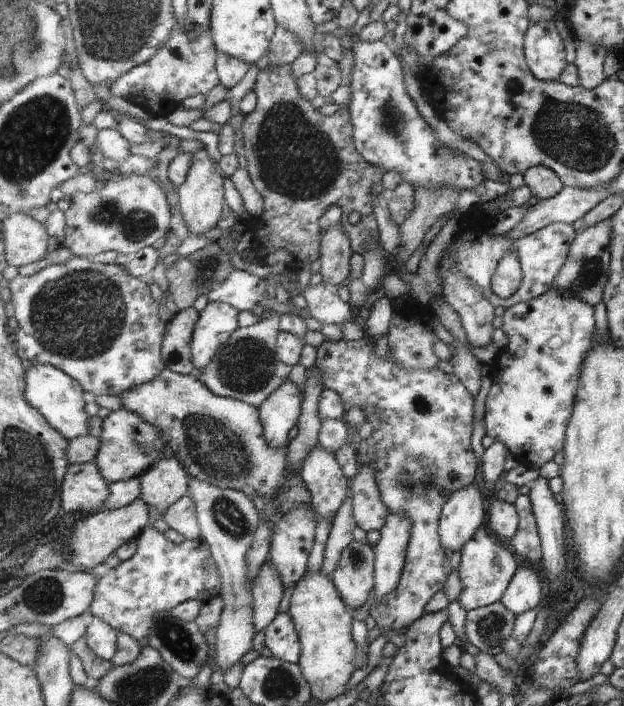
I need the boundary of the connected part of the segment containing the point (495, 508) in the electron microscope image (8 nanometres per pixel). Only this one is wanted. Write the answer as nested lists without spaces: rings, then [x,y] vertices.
[[[496,498],[491,507],[489,526],[504,542],[512,543],[521,527],[521,514],[516,503]]]

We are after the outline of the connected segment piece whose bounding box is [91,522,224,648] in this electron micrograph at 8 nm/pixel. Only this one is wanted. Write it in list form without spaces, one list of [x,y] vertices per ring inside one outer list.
[[[150,523],[136,538],[138,540],[137,553],[127,561],[112,569],[101,578],[98,596],[94,599],[91,612],[95,617],[103,618],[121,633],[127,632],[140,644],[147,647],[151,637],[152,627],[162,611],[173,611],[186,601],[210,602],[216,596],[222,596],[224,581],[217,560],[214,558],[210,545],[202,539],[186,539],[183,543],[175,544],[162,530],[158,530],[154,523]]]

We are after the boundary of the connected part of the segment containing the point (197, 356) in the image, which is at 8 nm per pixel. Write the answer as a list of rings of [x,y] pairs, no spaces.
[[[210,302],[201,313],[194,335],[193,353],[197,370],[203,371],[240,328],[240,310],[230,303]]]

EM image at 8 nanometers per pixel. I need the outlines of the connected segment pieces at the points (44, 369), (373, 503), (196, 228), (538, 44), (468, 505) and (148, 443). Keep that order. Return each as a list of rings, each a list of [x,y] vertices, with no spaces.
[[[39,364],[28,374],[27,396],[29,401],[45,413],[50,424],[59,430],[69,441],[82,435],[90,435],[90,414],[86,410],[86,390],[79,380],[54,365]]]
[[[362,463],[352,484],[355,517],[359,527],[366,533],[381,531],[392,512],[383,499],[375,468],[368,463]]]
[[[204,151],[195,153],[195,161],[192,165],[188,180],[179,188],[180,208],[191,235],[202,236],[214,230],[226,208],[226,190],[224,190],[224,176],[220,174],[218,166],[214,164],[212,156]]]
[[[554,19],[532,24],[525,49],[530,68],[543,81],[558,81],[568,67],[566,44],[558,32]]]
[[[476,483],[450,495],[441,518],[440,532],[445,547],[462,552],[485,525],[486,518],[486,498]]]
[[[130,409],[113,412],[104,420],[101,440],[103,443],[97,463],[111,484],[141,477],[167,454],[173,455],[161,430],[146,417]]]

